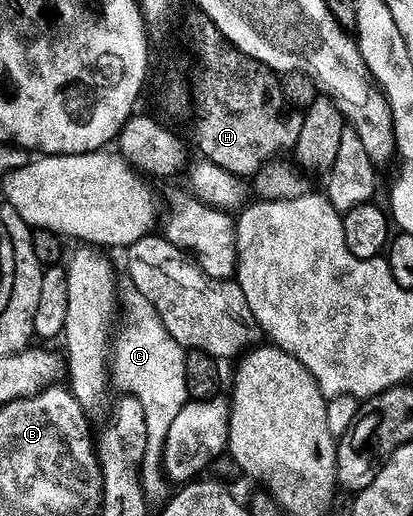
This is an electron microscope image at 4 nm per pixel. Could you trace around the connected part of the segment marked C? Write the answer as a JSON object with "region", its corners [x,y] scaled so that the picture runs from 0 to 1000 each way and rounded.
{"region":[[[310,560],[308,626],[286,634],[274,655],[274,676],[264,686],[264,733],[300,766],[329,771],[349,798],[356,831],[356,874],[346,884],[341,932],[346,955],[358,967],[402,967],[409,957],[407,928],[390,901],[395,855],[409,822],[429,798],[458,777],[448,752],[448,672],[400,636],[380,605],[324,560]]]}

